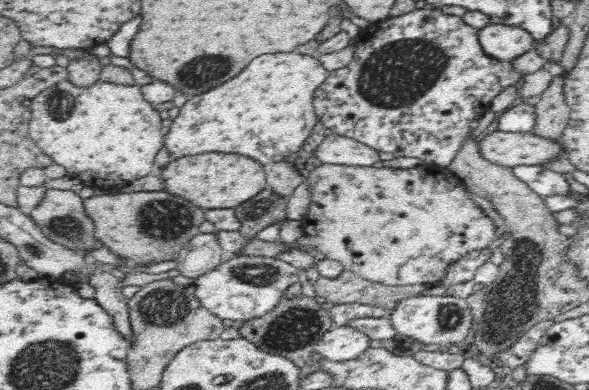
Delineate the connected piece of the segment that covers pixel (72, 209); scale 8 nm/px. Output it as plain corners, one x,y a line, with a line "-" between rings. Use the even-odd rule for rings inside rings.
59,189
45,190
39,205
28,211
28,214
41,227
41,230
47,234
47,238
57,243
61,242
63,246
71,250
85,253
86,249
90,250
100,246
94,236
93,222
84,214
82,199
78,193

